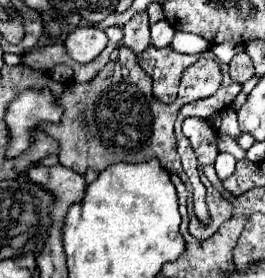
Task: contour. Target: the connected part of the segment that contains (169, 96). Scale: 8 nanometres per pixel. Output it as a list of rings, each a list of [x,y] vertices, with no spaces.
[[[150,46],[148,52],[138,56],[140,66],[146,70],[146,74],[154,80],[154,96],[156,100],[164,102],[164,104],[172,104],[178,96],[178,84],[180,84],[180,76],[186,70],[186,66],[190,66],[192,62],[196,62],[198,58],[214,58],[211,49],[204,54],[180,54],[174,48],[154,48]]]

